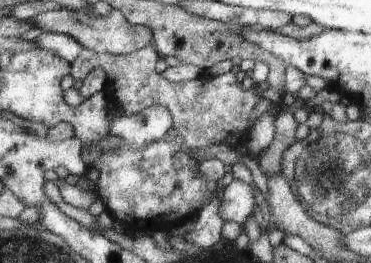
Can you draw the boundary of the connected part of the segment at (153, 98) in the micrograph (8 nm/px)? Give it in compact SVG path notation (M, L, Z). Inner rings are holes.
M152 45L143 46L142 48L133 50L128 54L108 54L97 53L83 48L79 55L71 62L69 76L74 78L76 82L81 81L92 69L99 68L107 76L108 84L112 85L114 91L114 102L122 107L123 116L132 116L138 110L154 105L162 105L171 115L172 129L178 135L181 135L183 144L188 148L208 147L212 144L224 143L227 145L229 141L236 141L236 135L245 135L248 137L249 128L247 127L247 117L251 109L256 105L261 97L258 90L250 90L246 86L246 82L242 76L235 73L232 69L219 76L206 76L201 74L192 78L190 81L169 82L163 78L161 74L154 70L154 59L158 57Z

